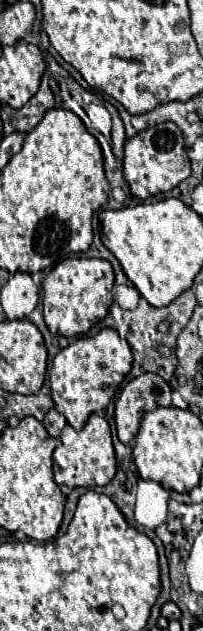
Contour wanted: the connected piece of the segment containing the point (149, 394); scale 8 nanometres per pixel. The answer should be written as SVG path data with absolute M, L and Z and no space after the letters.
M142 374L130 380L116 400L116 430L120 442L128 444L138 434L146 412L158 406L172 406L172 388L158 374Z

